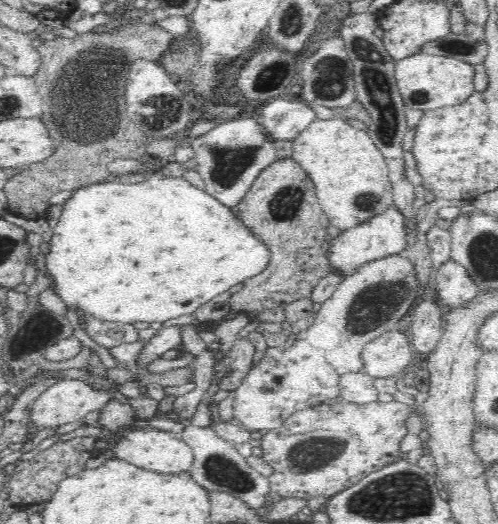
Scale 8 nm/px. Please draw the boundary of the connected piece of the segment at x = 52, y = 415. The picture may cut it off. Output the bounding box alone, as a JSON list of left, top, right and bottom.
[29,379,140,430]

